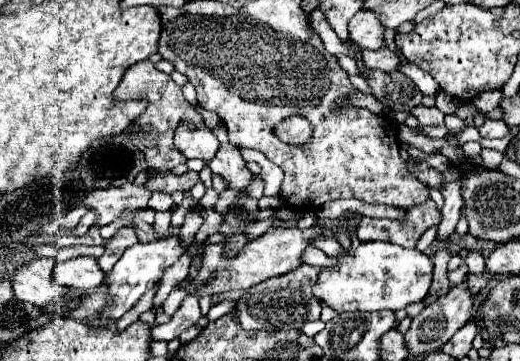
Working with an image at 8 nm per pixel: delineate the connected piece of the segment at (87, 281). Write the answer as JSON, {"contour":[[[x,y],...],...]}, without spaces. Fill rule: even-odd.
{"contour":[[[79,256],[65,262],[55,264],[53,268],[53,282],[63,288],[75,288],[75,290],[93,290],[103,284],[103,274],[99,270],[99,264],[91,256]]]}

